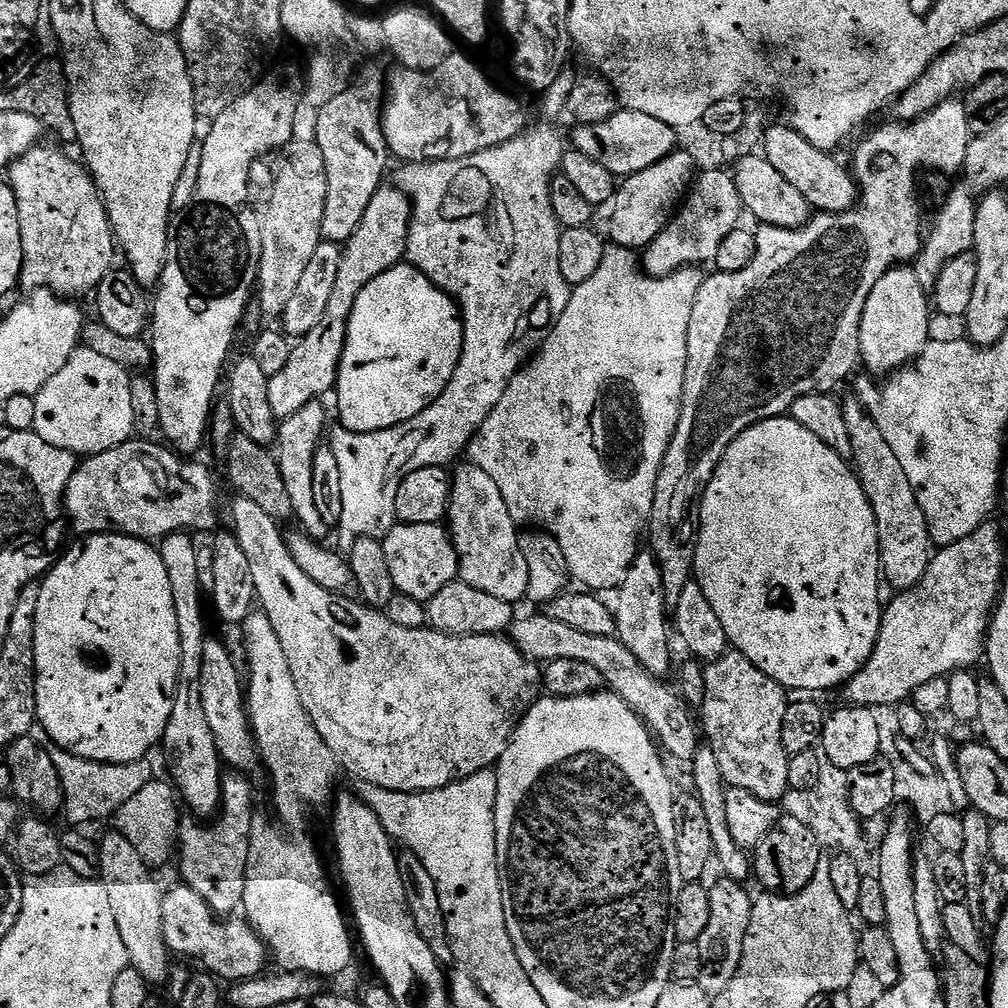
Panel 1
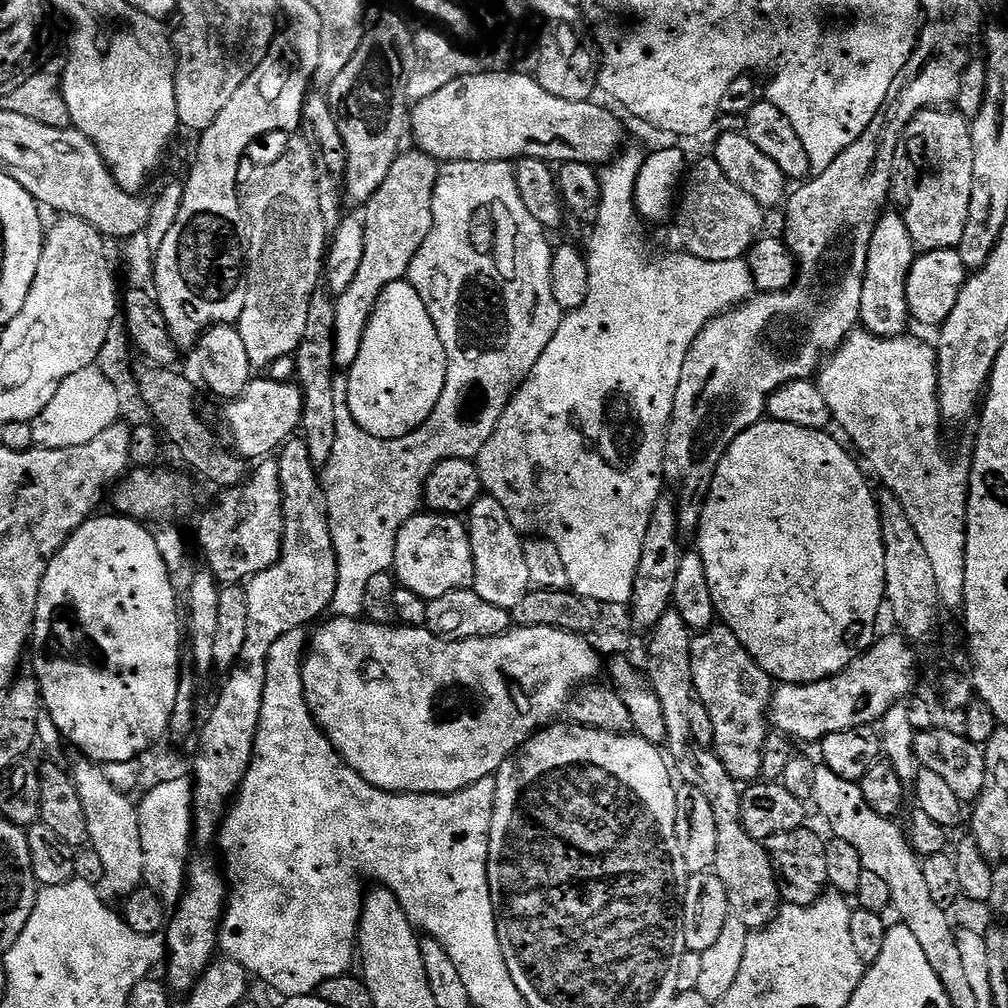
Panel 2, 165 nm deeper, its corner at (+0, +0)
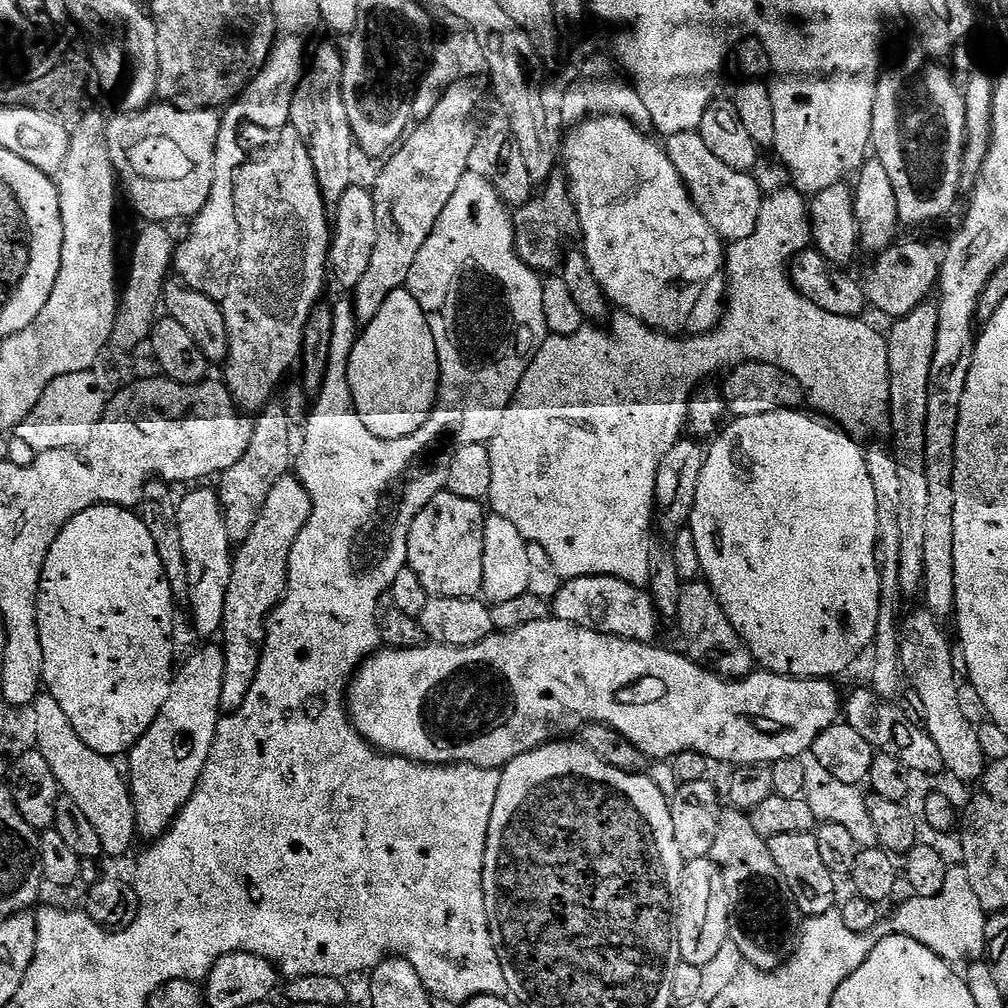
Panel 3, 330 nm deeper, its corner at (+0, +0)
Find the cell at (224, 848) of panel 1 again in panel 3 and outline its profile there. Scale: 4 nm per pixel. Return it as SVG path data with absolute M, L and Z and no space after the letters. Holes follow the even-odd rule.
M295 474L278 478L274 490L266 494L266 502L262 502L262 514L258 514L254 530L250 530L247 538L235 549L230 586L226 590L226 610L220 627L226 658L220 706L225 713L235 712L242 702L246 702L246 694L250 694L250 686L260 665L266 621L288 591L290 550L298 534L302 534L311 513L310 494L300 479Z

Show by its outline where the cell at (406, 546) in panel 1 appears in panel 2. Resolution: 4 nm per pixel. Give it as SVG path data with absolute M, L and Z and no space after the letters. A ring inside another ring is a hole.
M439 514L410 517L396 539L392 568L399 587L412 590L426 601L442 598L455 588L472 588L476 583L474 554L465 521L460 516Z

